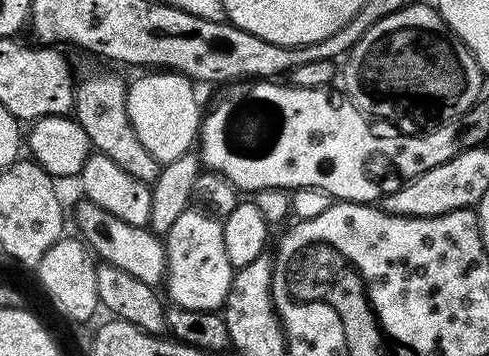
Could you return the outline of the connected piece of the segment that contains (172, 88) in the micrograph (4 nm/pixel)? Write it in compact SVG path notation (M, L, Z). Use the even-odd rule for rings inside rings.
M160 69L141 75L144 76L128 87L130 125L134 125L138 141L142 141L146 150L163 165L189 154L197 142L202 122L202 110L196 100L197 88L188 76L177 75L175 71Z

